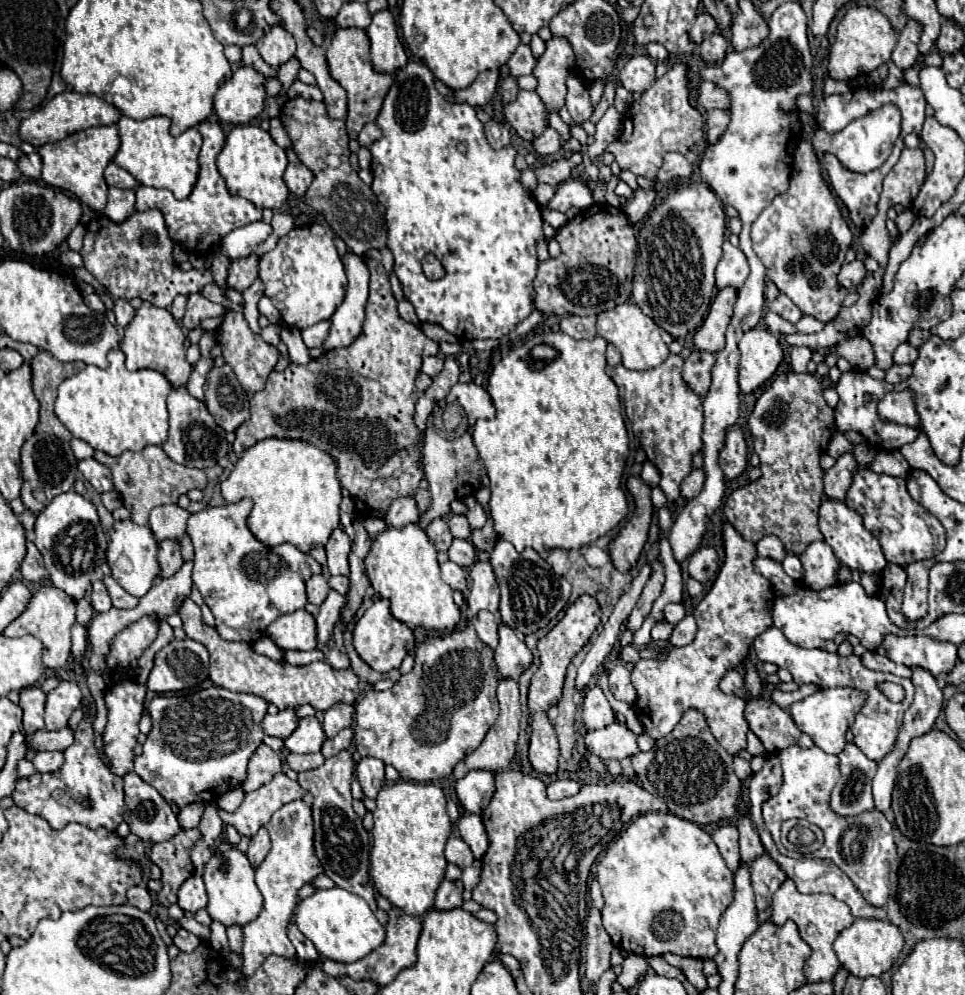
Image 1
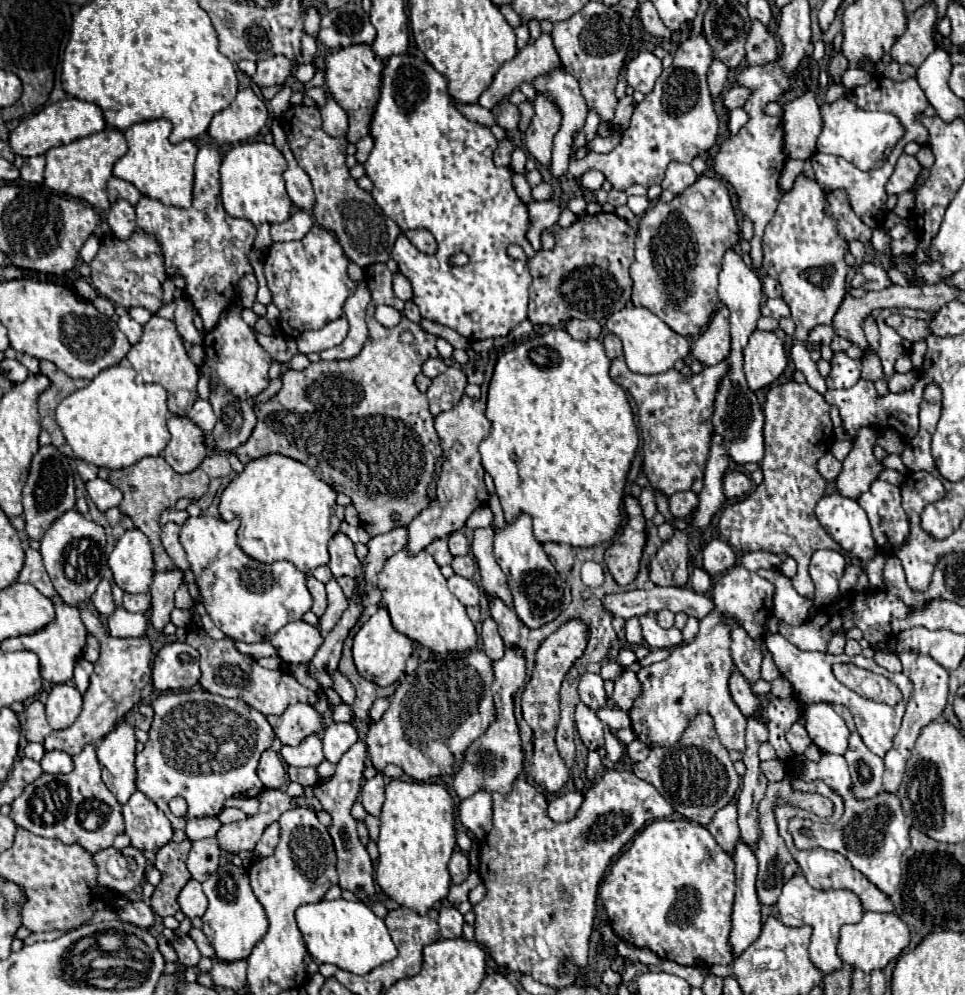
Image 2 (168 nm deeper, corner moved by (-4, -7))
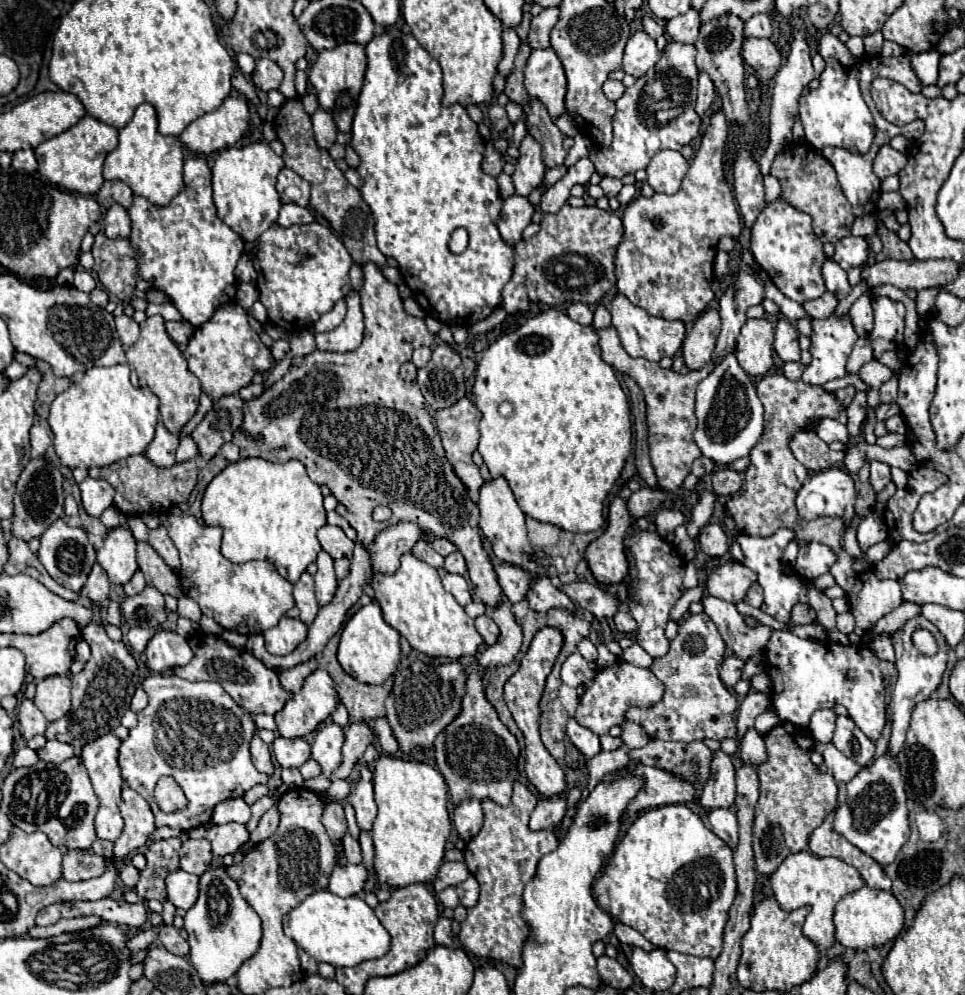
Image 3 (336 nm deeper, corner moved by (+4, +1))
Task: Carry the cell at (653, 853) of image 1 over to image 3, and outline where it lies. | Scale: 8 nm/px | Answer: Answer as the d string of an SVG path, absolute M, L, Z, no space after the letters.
M685 804L651 808L639 814L639 818L627 828L627 834L617 844L609 864L597 878L593 894L597 904L613 920L635 928L653 946L715 960L721 954L723 928L737 894L733 850L707 828L701 816Z

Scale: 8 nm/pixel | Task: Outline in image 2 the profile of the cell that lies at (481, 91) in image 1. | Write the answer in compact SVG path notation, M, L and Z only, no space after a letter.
M541 34L539 40L519 50L513 60L505 62L499 68L491 86L481 94L479 104L483 108L493 108L497 102L511 96L511 92L519 88L521 82L533 82L537 76L543 76L545 72L553 72L557 68L561 68L561 60L553 48L551 36Z

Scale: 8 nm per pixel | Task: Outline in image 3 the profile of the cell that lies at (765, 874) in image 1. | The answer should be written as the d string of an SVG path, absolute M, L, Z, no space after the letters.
M781 722L775 728L771 728L765 736L767 746L767 760L759 766L759 780L761 780L761 796L755 806L755 824L753 824L753 850L755 850L755 864L757 872L771 874L777 870L777 866L795 852L801 852L807 848L809 836L813 828L821 826L825 816L831 814L837 808L837 782L833 774L821 772L819 766L811 762L813 752L813 736L807 726L797 728L797 724Z

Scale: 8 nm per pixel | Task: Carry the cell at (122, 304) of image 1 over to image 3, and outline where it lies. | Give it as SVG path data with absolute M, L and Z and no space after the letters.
M121 314L115 318L115 324L117 324L117 332L119 332L123 346L131 346L139 340L139 324L133 318Z

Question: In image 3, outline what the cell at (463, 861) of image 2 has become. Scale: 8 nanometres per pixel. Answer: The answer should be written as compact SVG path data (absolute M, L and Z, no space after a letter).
M443 862L433 880L433 888L435 888L435 892L441 892L449 886L461 884L467 876L469 876L469 870L465 868L463 862Z

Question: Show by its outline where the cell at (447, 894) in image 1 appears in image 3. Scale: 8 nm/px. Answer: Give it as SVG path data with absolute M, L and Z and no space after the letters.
M439 918L435 926L435 944L439 946L451 946L453 944L453 932L451 932L451 920L449 918Z

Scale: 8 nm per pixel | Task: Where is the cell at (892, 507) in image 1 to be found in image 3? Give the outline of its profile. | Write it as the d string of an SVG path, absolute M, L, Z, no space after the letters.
M873 460L871 462L871 484L873 484L875 492L881 492L889 482L891 482L891 468L883 462Z

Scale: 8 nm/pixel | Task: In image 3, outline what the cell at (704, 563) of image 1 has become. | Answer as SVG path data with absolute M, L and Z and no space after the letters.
M707 524L699 532L699 546L709 558L723 558L729 550L729 540L719 524Z

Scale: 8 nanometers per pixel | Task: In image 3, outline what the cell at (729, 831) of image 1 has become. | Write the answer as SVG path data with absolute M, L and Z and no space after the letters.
M717 750L713 752L709 780L701 794L701 808L731 808L735 802L735 768L731 758Z

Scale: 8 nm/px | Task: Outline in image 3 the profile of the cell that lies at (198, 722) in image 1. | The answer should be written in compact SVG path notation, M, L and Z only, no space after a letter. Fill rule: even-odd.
M155 674L143 680L143 690L149 696L149 704L139 712L139 722L135 728L129 730L127 740L121 742L119 748L119 768L123 780L129 788L139 792L155 814L155 826L169 826L181 832L189 832L199 826L207 826L213 816L213 808L227 800L239 798L249 788L257 784L267 784L269 776L257 772L251 762L249 742L255 736L255 722L247 710L243 710L217 682L189 682L175 674ZM161 776L173 776L177 784L183 788L189 804L185 810L165 814L153 800L155 782Z

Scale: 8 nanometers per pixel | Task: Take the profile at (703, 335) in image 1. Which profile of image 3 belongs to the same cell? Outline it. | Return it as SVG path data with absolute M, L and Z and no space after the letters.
M715 308L705 310L695 320L693 328L687 332L687 338L683 342L683 360L689 370L703 368L711 360L719 328L721 328L721 318Z

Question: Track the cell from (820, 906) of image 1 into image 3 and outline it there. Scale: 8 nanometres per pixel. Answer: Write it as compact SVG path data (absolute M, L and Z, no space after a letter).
M809 850L789 854L781 862L781 866L771 874L773 894L785 912L797 910L807 904L811 906L811 912L807 914L805 924L803 924L803 934L809 940L813 940L817 946L825 946L825 948L833 946L833 942L835 942L835 924L833 924L835 904L843 896L847 896L863 886L865 886L865 882L861 880L861 874L857 872L857 868L853 868L851 864L845 864L843 860L837 860L835 856L825 856L825 858L813 856Z

